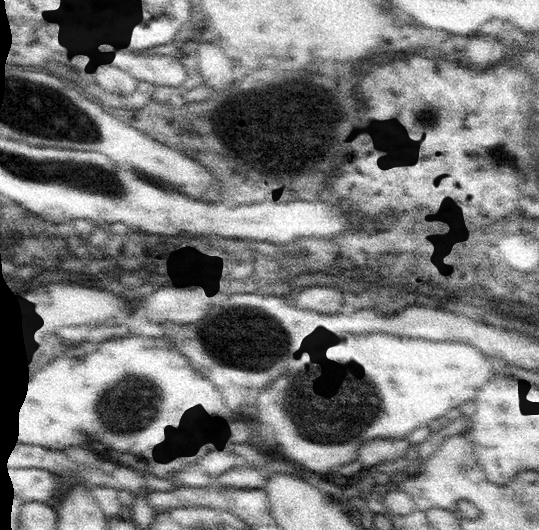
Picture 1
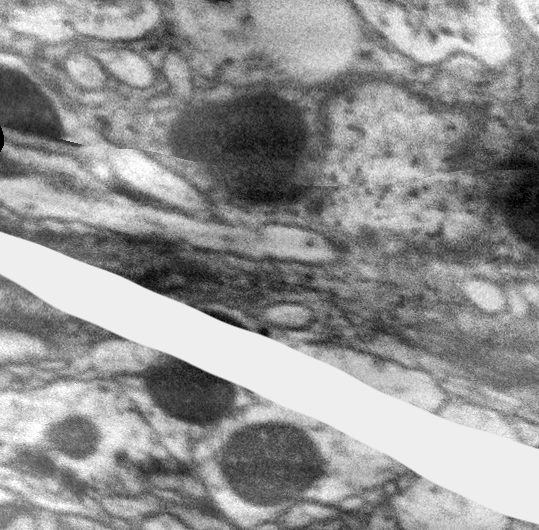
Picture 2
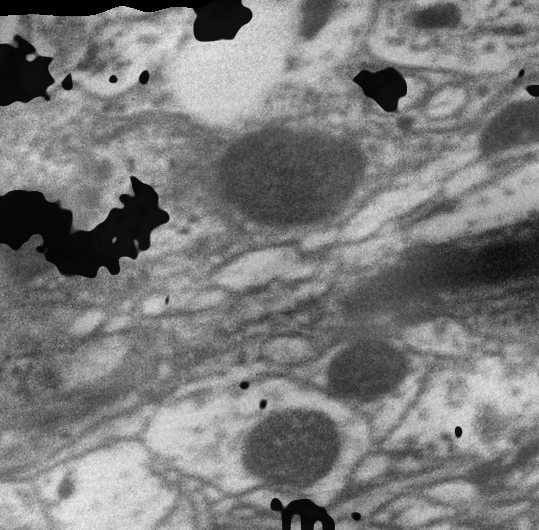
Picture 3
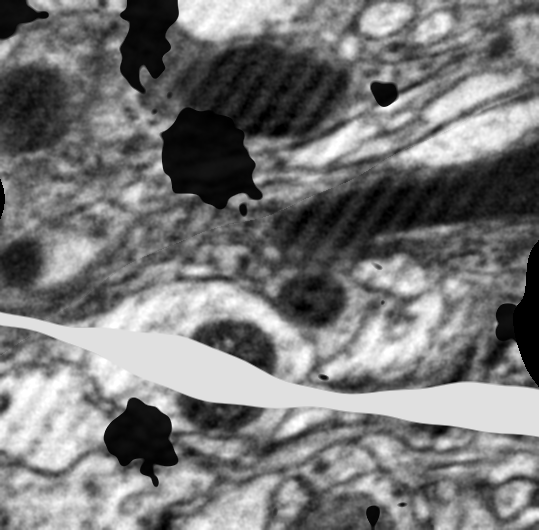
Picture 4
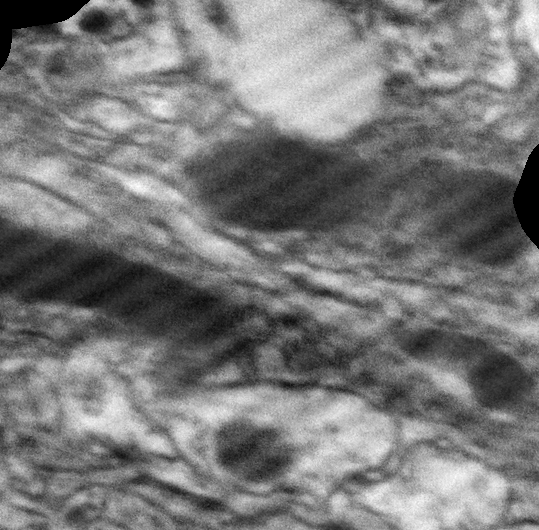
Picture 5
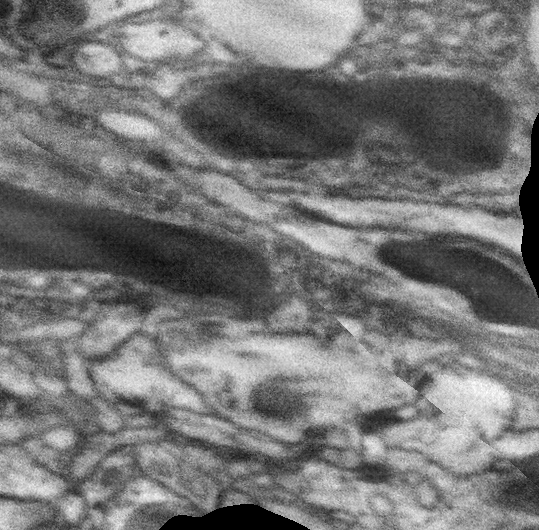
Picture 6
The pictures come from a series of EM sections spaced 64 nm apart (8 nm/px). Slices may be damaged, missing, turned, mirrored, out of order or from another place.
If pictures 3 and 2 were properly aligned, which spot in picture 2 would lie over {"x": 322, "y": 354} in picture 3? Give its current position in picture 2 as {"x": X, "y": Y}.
{"x": 254, "y": 324}

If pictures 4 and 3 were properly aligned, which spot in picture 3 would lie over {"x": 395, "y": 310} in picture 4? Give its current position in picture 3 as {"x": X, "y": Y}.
{"x": 449, "y": 379}

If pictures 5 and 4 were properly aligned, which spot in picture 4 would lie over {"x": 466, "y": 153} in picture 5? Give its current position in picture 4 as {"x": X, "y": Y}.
{"x": 68, "y": 43}

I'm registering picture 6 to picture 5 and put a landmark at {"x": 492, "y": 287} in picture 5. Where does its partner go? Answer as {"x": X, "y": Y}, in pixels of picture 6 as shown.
{"x": 481, "y": 199}

